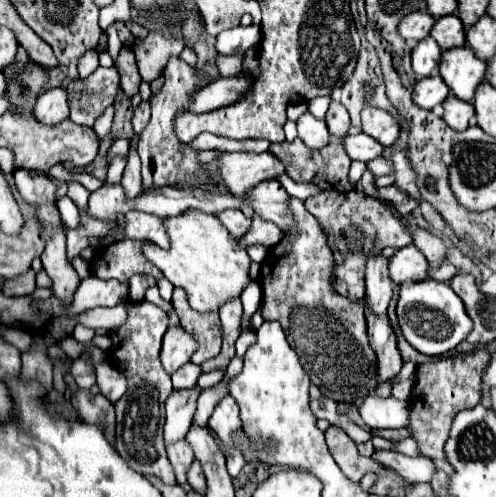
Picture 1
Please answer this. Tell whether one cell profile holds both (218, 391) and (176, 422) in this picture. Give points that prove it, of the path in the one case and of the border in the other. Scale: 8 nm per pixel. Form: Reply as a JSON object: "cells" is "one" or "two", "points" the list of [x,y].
{"cells":"two","points":[[193,424],[193,416],[195,415],[196,403],[198,400],[197,394]]}

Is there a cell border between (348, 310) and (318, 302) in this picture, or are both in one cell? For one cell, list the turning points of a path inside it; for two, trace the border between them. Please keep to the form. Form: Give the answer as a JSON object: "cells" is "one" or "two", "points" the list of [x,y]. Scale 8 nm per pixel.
{"cells":"one","points":[[328,317]]}

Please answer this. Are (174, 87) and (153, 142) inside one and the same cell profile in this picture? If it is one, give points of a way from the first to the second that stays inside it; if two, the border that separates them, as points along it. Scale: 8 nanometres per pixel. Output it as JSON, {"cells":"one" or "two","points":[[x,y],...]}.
{"cells":"one","points":[[162,109],[155,124]]}

